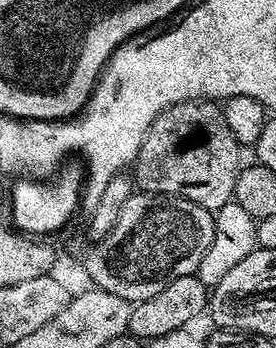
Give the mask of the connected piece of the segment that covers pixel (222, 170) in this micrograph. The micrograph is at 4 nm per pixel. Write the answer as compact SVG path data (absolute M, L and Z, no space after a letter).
M216 101L180 102L151 124L137 153L135 186L146 194L186 198L211 211L233 201L235 180L243 165L243 147L227 128L224 109Z

